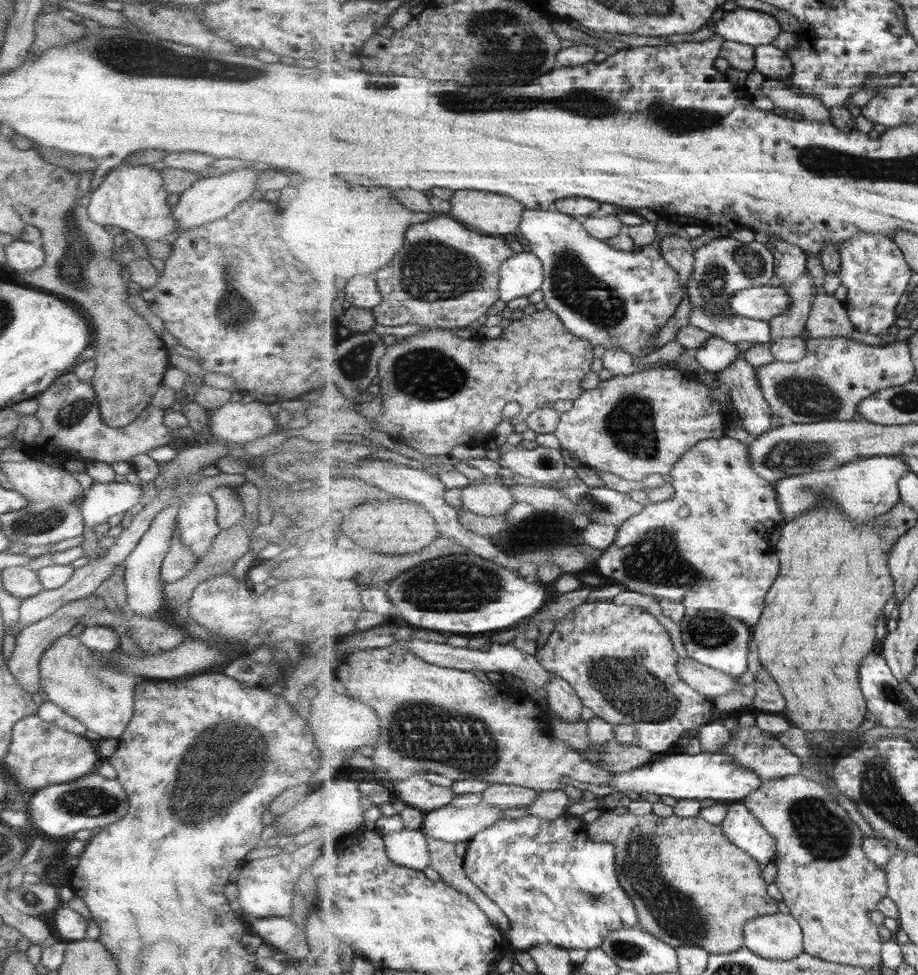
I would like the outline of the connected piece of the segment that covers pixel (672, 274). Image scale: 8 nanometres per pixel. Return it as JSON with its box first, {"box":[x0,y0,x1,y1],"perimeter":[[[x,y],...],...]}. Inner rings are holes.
{"box":[518,208,685,361],"perimeter":[[[526,208],[523,212],[523,221],[521,221],[520,233],[518,236],[521,241],[527,243],[531,247],[531,253],[535,254],[544,262],[545,281],[541,288],[541,291],[545,296],[544,302],[547,308],[557,313],[557,316],[559,316],[561,322],[565,325],[565,328],[575,336],[589,340],[589,342],[593,344],[593,347],[597,346],[597,344],[601,344],[606,350],[617,347],[617,349],[621,349],[621,351],[633,355],[635,361],[639,361],[642,358],[645,358],[649,353],[654,352],[654,338],[660,334],[660,330],[662,330],[662,328],[664,328],[664,326],[676,315],[678,308],[680,308],[680,304],[684,302],[683,296],[685,296],[685,290],[683,290],[683,282],[681,282],[679,276],[677,276],[677,269],[673,268],[673,266],[669,266],[669,262],[665,260],[661,251],[661,240],[665,238],[665,235],[669,235],[669,232],[679,233],[680,229],[663,225],[657,234],[657,240],[655,240],[655,242],[645,246],[643,250],[623,252],[622,250],[613,248],[613,246],[609,246],[607,241],[603,242],[603,240],[593,238],[593,235],[589,234],[582,225],[580,218],[568,216],[567,213],[558,210],[537,211],[537,209]]]}

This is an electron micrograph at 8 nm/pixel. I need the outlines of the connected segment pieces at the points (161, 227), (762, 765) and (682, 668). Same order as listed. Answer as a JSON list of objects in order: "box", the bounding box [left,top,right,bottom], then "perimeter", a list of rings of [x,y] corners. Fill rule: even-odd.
[{"box":[85,164,177,243],"perimeter":[[[119,164],[111,168],[102,181],[91,190],[89,202],[85,207],[89,221],[104,227],[115,226],[119,231],[130,232],[143,243],[149,241],[171,242],[177,233],[177,222],[169,214],[170,206],[166,203],[167,192],[162,187],[162,178],[158,170],[151,169],[149,164]]]},{"box":[718,725,803,782],"perimeter":[[[756,725],[749,726],[749,728],[736,729],[735,733],[736,735],[731,738],[731,741],[718,752],[733,756],[739,766],[751,768],[755,774],[759,774],[759,778],[764,782],[801,775],[801,768],[803,768],[801,758],[797,756],[797,753],[791,752],[785,747],[785,744],[781,743],[773,734],[759,729]]]},{"box":[678,656,738,699],"perimeter":[[[689,656],[678,660],[678,671],[693,688],[697,689],[697,692],[701,692],[710,699],[738,690],[737,677],[729,676],[729,673],[701,664]]]}]

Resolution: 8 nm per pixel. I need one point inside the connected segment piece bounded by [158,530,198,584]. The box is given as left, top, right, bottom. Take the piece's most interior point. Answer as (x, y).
(178, 561)

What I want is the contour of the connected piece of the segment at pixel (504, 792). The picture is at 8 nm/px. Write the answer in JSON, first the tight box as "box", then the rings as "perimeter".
{"box":[482,783,539,808],"perimeter":[[[493,783],[482,792],[482,800],[486,803],[506,808],[524,808],[537,802],[539,791],[534,788],[517,786],[516,784]]]}

